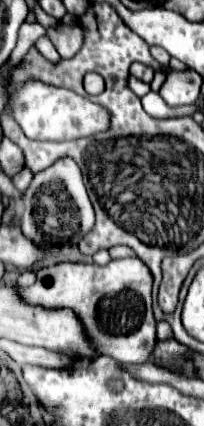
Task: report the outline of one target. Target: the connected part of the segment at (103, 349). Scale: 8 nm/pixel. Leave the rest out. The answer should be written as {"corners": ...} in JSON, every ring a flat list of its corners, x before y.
{"corners":[[116,259,104,267,84,265,84,263,56,263,36,271,36,283,30,287,20,287,18,295,26,305,44,307,44,309,72,309,80,323,84,325,86,337,92,345,92,351,98,355,114,357,120,363,144,365,154,363,152,349,156,347,156,321,152,315,152,275,146,265,138,259]]}

